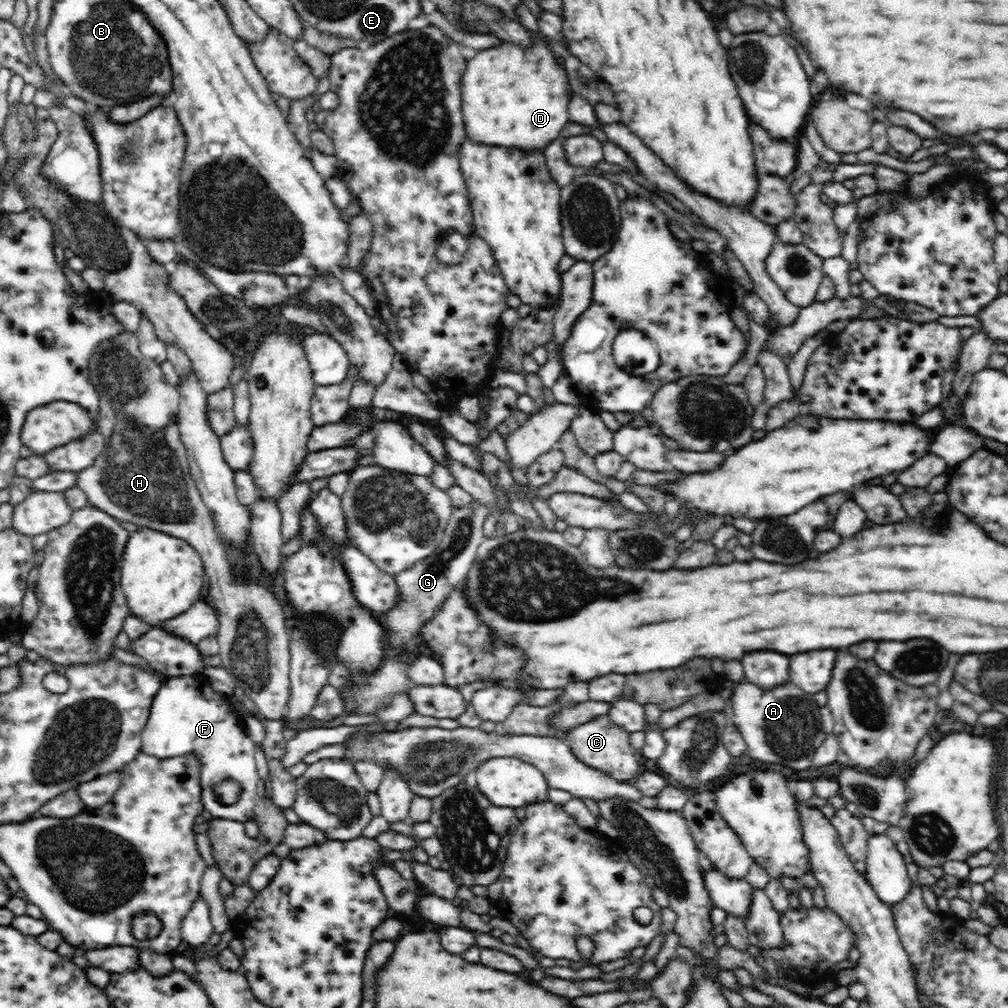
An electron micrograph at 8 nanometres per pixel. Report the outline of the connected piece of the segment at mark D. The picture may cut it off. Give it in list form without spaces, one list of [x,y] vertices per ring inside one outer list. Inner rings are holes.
[[[530,34],[532,36],[532,46],[522,47],[522,45],[514,44],[512,42],[502,42],[502,46],[498,46],[498,48],[486,48],[486,50],[480,50],[472,60],[467,61],[467,68],[464,71],[461,80],[461,97],[462,97],[462,116],[464,118],[464,130],[465,136],[470,137],[472,140],[496,140],[496,145],[500,145],[500,147],[516,147],[520,149],[540,149],[550,144],[555,138],[560,137],[560,132],[562,132],[562,128],[569,122],[568,116],[568,104],[570,100],[572,100],[572,86],[570,86],[570,82],[568,82],[568,74],[566,74],[566,70],[564,68],[554,68],[554,66],[562,66],[560,62],[558,62],[558,58],[550,52],[550,44],[552,44],[552,40],[548,35],[542,36],[542,34]]]

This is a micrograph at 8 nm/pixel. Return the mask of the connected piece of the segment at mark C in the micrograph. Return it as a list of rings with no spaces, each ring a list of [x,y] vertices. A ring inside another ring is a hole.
[[[600,715],[584,724],[576,725],[568,732],[567,741],[572,753],[591,768],[599,769],[614,780],[632,782],[643,771],[639,751],[630,744],[630,735],[621,726],[614,724],[609,715]]]

